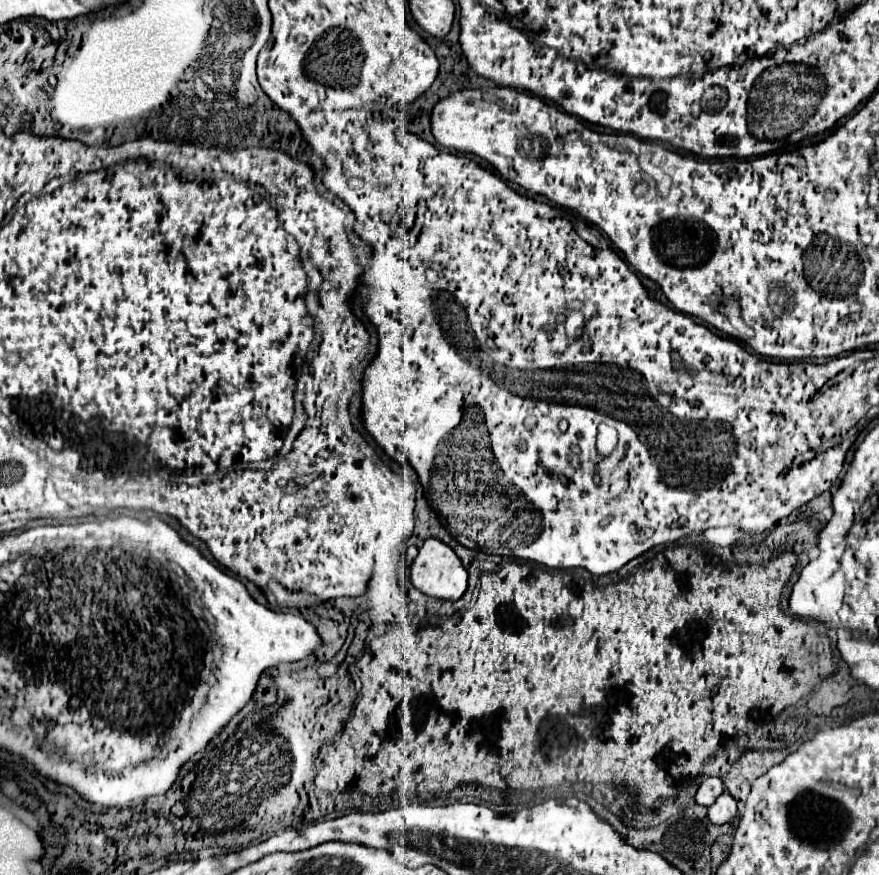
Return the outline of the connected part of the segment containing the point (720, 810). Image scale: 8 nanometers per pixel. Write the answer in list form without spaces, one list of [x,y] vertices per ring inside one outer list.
[[[720,794],[716,798],[716,802],[708,808],[708,818],[710,822],[714,824],[726,824],[730,822],[734,816],[738,814],[738,808],[736,808],[736,800],[730,798],[730,794]]]

